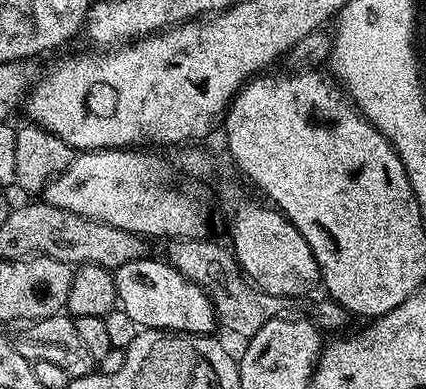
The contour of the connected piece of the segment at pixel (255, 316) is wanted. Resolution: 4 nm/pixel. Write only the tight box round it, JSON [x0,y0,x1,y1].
[165,238,292,338]

